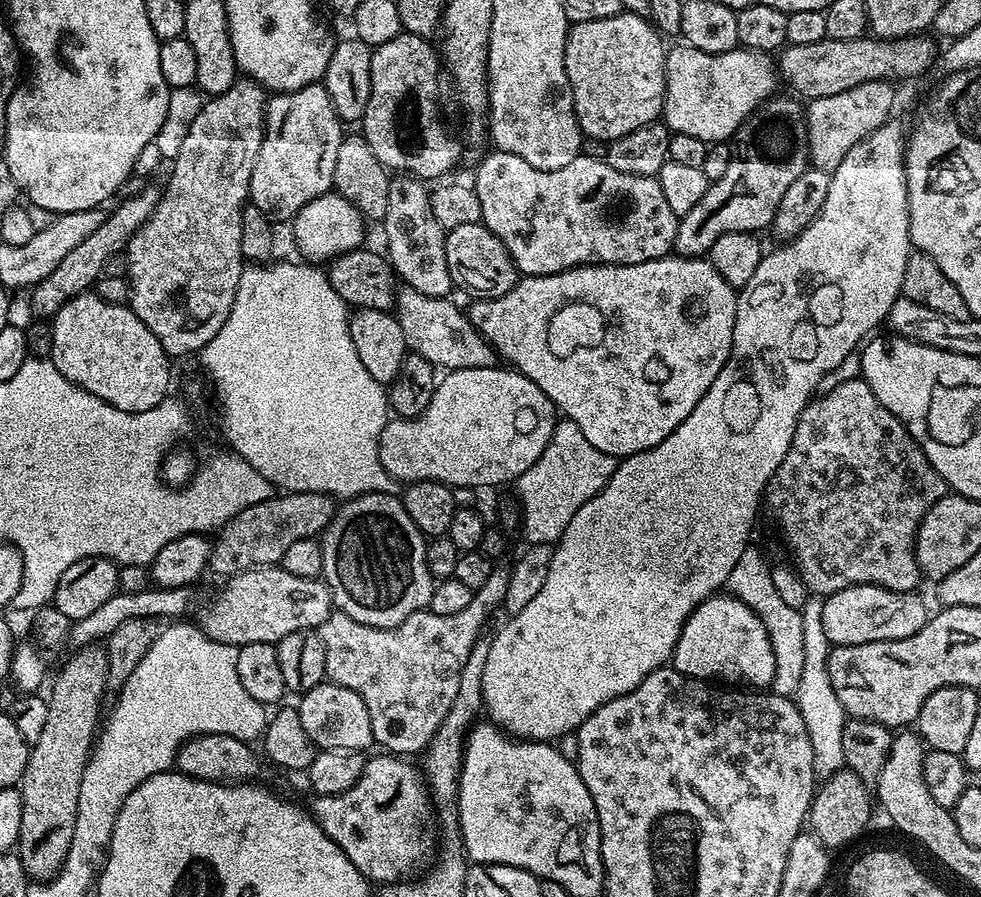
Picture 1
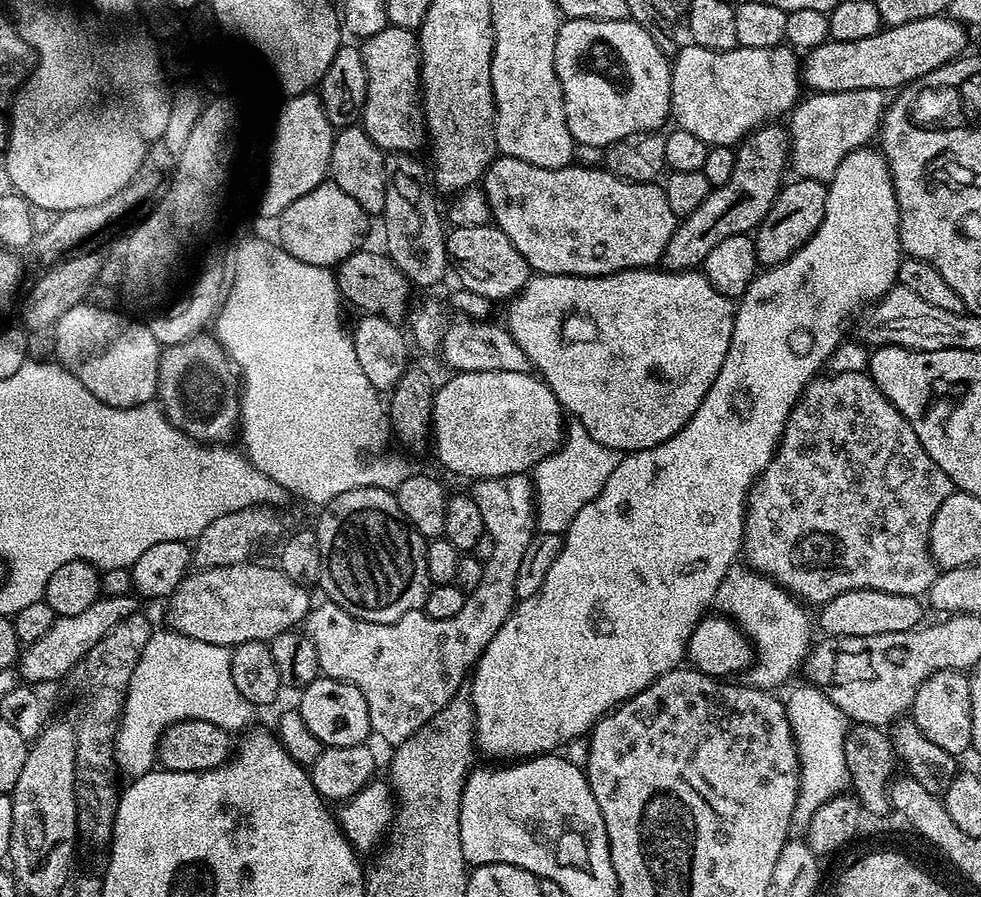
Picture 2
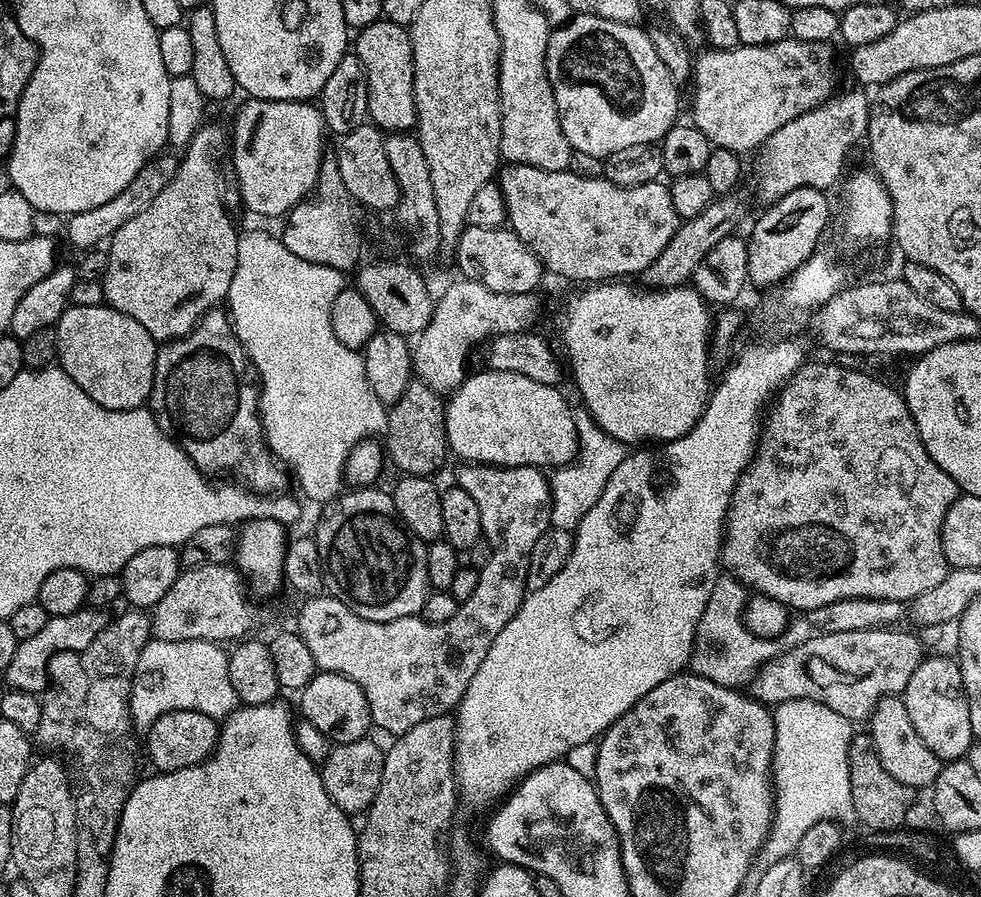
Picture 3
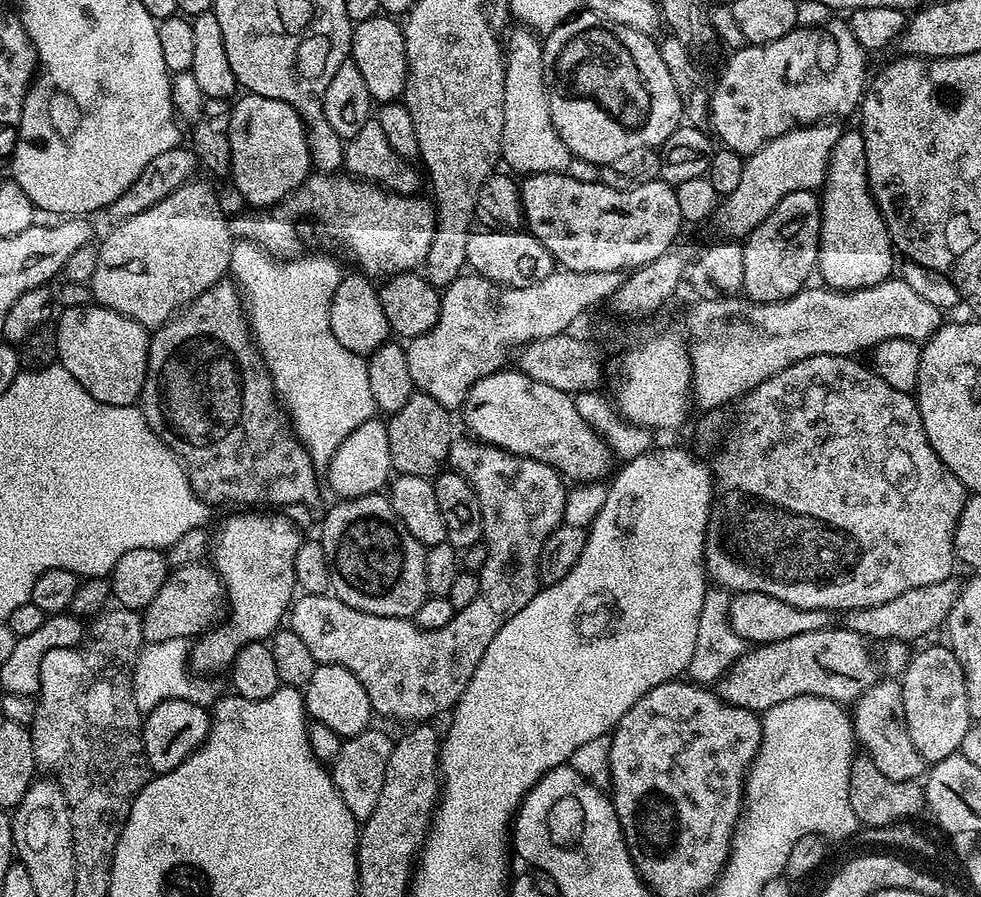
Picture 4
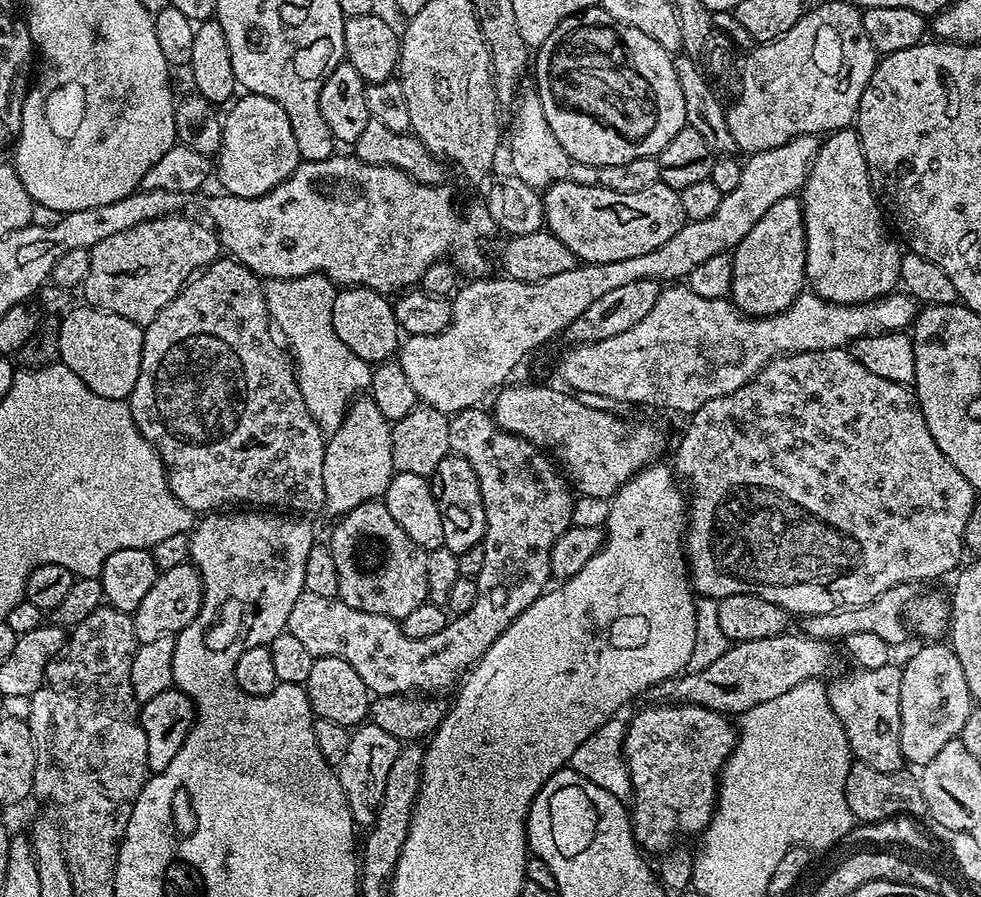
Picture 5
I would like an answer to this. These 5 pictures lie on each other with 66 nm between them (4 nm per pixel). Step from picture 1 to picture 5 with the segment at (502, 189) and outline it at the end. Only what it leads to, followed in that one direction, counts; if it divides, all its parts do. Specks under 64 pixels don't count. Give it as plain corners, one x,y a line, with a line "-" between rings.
566,179
543,189
542,197
547,231
558,238
566,250
573,252
577,261
585,264
619,262
621,258
638,258
638,254
650,254
650,250
658,250
662,242
670,242
670,238
674,238
674,234
678,234
686,222
679,191
661,183
646,186
646,190
637,190
635,194
614,194
614,190
606,190
599,184
576,185

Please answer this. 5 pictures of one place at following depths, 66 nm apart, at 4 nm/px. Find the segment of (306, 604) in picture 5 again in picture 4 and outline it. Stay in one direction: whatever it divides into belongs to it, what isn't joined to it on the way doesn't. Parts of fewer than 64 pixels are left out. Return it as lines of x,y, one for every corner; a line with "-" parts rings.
453,439
448,451
448,464
451,471
461,472
474,486
474,494
478,494
478,506
482,506
484,519
483,544
488,548
486,566
478,573
480,593
470,606
459,609
454,618
450,618
450,626
442,626
442,630
422,630
411,619
399,616
379,616
366,614
362,610
354,610
354,606
346,606
334,594
323,596
297,595
290,605
290,627
298,638
302,638
314,654
317,664
337,664
362,682
362,690
372,703
372,711
377,717
389,716
392,720
412,720
408,722
428,722
439,712
447,713
455,708
470,678
474,678
474,670
478,670
478,662
482,662
482,654
486,654
486,646
494,642
494,634
534,598
541,587
538,574
538,558
542,554
542,546
546,538
564,523
568,488
565,477
546,462
538,462
534,458
519,456
504,448
496,448
492,444
484,444
481,440

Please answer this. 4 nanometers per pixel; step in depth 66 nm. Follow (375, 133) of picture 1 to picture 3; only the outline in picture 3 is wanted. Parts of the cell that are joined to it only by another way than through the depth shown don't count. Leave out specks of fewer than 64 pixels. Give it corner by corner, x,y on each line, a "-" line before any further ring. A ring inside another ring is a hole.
386,19
359,29
354,40
354,54
362,62
368,76
368,115
371,123
381,130
408,130
416,123
416,103
412,93
414,62
412,42
405,25
-
388,75
392,75
392,88
388,88

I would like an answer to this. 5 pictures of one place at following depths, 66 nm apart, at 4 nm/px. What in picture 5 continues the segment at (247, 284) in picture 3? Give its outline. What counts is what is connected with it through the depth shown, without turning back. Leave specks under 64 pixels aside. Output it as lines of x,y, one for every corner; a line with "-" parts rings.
315,272
285,280
269,279
263,290
273,325
286,344
288,339
287,347
296,365
296,381
300,384
302,398
306,398
306,406
321,431
331,434
343,422
349,405
365,390
371,389
373,370
371,363
358,358
334,332
331,307
334,306
337,285

